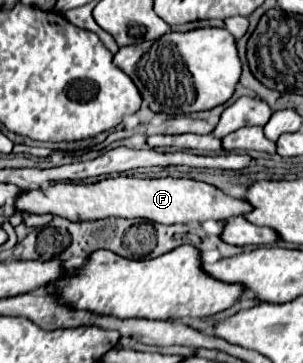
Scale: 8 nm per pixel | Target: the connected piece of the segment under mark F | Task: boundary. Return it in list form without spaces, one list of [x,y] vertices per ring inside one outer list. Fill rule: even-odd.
[[[113,176],[93,184],[57,182],[47,190],[25,190],[17,198],[19,212],[55,214],[67,220],[101,220],[101,218],[145,218],[157,224],[189,224],[205,220],[227,222],[233,216],[245,216],[253,210],[243,198],[233,198],[221,192],[217,186],[189,180],[189,178],[135,178],[135,176]]]

